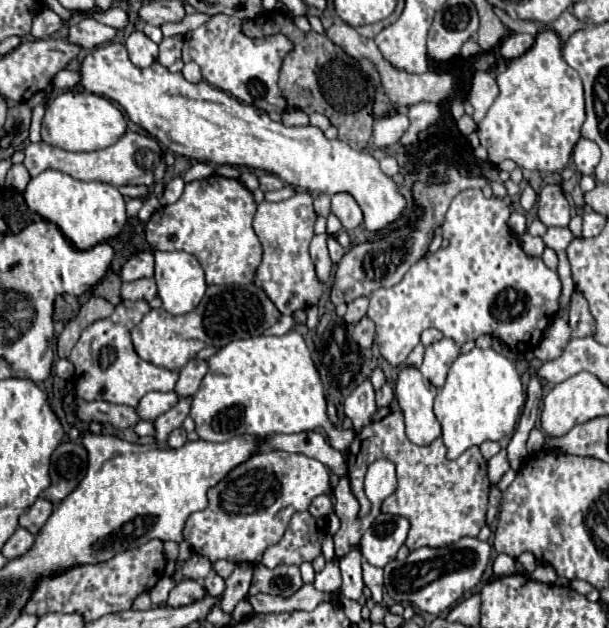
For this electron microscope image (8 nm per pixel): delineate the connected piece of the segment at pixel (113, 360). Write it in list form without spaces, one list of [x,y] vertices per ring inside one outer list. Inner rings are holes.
[[[121,300],[109,318],[97,320],[83,330],[79,342],[75,344],[69,356],[75,366],[75,388],[83,400],[105,400],[111,404],[137,406],[139,400],[151,390],[171,392],[175,388],[179,372],[159,368],[141,360],[131,344],[129,336],[133,326],[139,324],[149,310],[149,304],[143,300]]]

